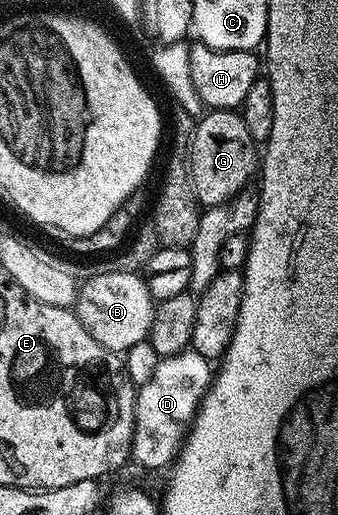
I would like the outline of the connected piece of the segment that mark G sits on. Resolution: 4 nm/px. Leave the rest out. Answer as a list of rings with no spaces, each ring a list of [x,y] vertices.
[[[210,110],[193,125],[190,138],[190,177],[203,209],[225,205],[260,164],[256,141],[248,134],[241,115],[234,110]]]

